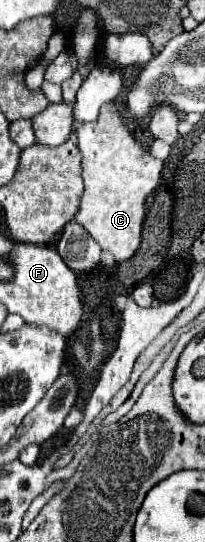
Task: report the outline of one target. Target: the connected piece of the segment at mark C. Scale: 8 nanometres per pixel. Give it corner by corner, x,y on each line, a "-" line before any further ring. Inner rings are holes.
107,102
107,106
99,112
99,118
77,126
75,134
77,146
83,154
85,182
85,192
75,222
79,222
103,250
111,252
117,262
129,260
141,244
143,220
147,212
145,202
161,180
163,162
153,158
149,150
135,140
115,102

